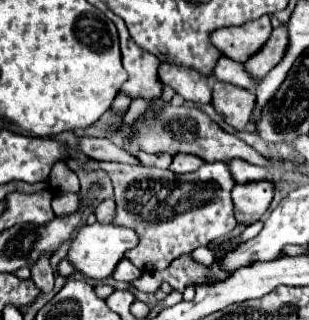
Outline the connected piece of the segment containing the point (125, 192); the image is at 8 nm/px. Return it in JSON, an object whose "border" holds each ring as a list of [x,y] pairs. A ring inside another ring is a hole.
{"border":[[[87,162],[85,170],[105,170],[115,186],[115,202],[117,202],[117,214],[115,220],[119,226],[133,228],[141,242],[137,248],[129,250],[127,258],[143,272],[157,272],[167,268],[175,258],[193,252],[199,246],[209,246],[215,240],[223,240],[231,234],[231,230],[237,226],[237,220],[233,216],[233,202],[231,202],[231,190],[235,186],[229,164],[227,162],[213,162],[203,164],[199,170],[191,174],[175,174],[171,170],[161,168],[147,168],[147,166],[131,166],[131,164],[119,164],[119,162]]]}

